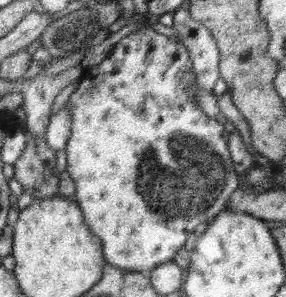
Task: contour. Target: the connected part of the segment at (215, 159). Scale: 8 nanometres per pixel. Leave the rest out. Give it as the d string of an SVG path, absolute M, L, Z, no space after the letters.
M148 26L126 35L112 47L106 61L101 61L97 66L91 67L88 77L82 75L82 81L78 82L77 88L74 89L74 93L66 104L66 109L72 118L71 134L65 147L67 153L66 171L75 183L75 192L72 198L84 213L83 216L90 231L102 239L105 261L117 268L147 273L157 265L172 262L176 252L187 246L194 229L200 223L204 223L206 219L216 217L224 210L231 193L243 186L240 176L235 172L227 142L222 138L222 133L225 133L228 127L222 122L219 123L216 118L208 117L196 104L196 88L198 91L201 89L195 83L195 73L192 69L192 62L186 46L166 37L166 35L156 33L152 27Z

